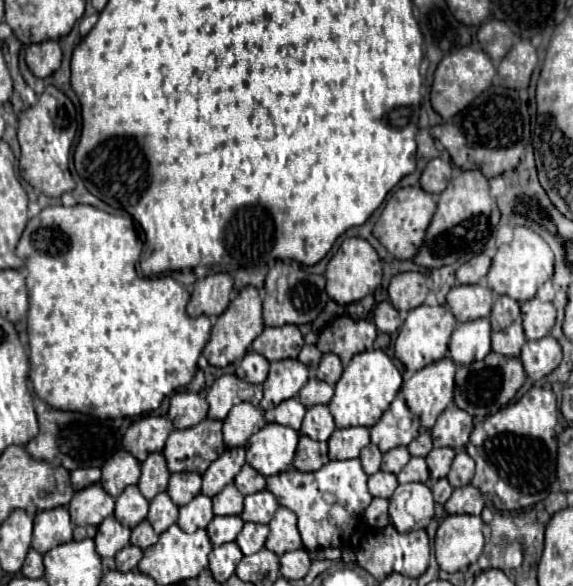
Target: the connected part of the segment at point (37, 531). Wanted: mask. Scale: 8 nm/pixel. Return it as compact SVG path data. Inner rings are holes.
M67 507L39 511L33 519L33 549L47 553L49 549L73 541L73 525Z

